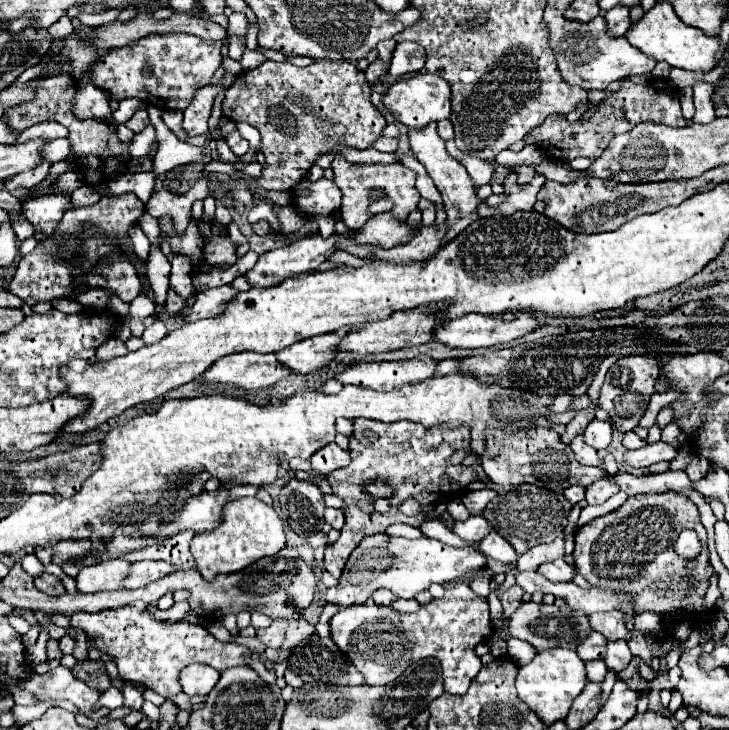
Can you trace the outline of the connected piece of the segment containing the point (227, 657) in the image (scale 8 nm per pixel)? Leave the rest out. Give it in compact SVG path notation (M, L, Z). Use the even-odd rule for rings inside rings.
M145 604L121 606L97 614L77 612L75 616L71 616L71 626L85 630L103 654L115 656L119 676L125 682L137 682L145 688L151 688L165 700L181 692L179 674L193 662L209 664L219 672L251 664L249 648L233 642L219 642L203 626L195 626L189 622L157 622L153 616L147 614Z

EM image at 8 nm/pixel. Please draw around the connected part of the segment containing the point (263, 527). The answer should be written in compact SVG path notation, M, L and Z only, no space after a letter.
M237 498L225 506L223 520L209 532L199 532L191 540L191 552L197 562L197 570L205 580L213 580L217 574L231 574L243 570L263 556L275 556L285 546L285 532L281 518L257 498Z

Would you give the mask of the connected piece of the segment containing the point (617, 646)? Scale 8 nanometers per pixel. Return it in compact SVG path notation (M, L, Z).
M615 640L615 642L607 642L607 652L605 652L603 662L607 664L609 670L621 672L629 664L631 656L633 654L631 654L627 642L625 640Z

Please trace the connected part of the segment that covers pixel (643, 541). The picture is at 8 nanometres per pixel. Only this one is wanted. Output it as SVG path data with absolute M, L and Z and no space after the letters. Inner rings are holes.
M663 492L629 498L623 508L599 516L577 530L573 558L577 572L585 576L591 586L635 592L637 614L665 614L671 622L693 614L695 622L705 622L711 618L711 612L707 614L701 608L701 596L705 594L707 582L713 574L713 566L709 564L707 552L707 532L701 524L697 506L687 496L681 496L677 492ZM687 528L695 530L701 540L701 556L697 558L701 560L701 576L691 576L689 580L681 578L683 566L689 560L681 558L675 552L675 540ZM701 610L703 614L697 614Z

